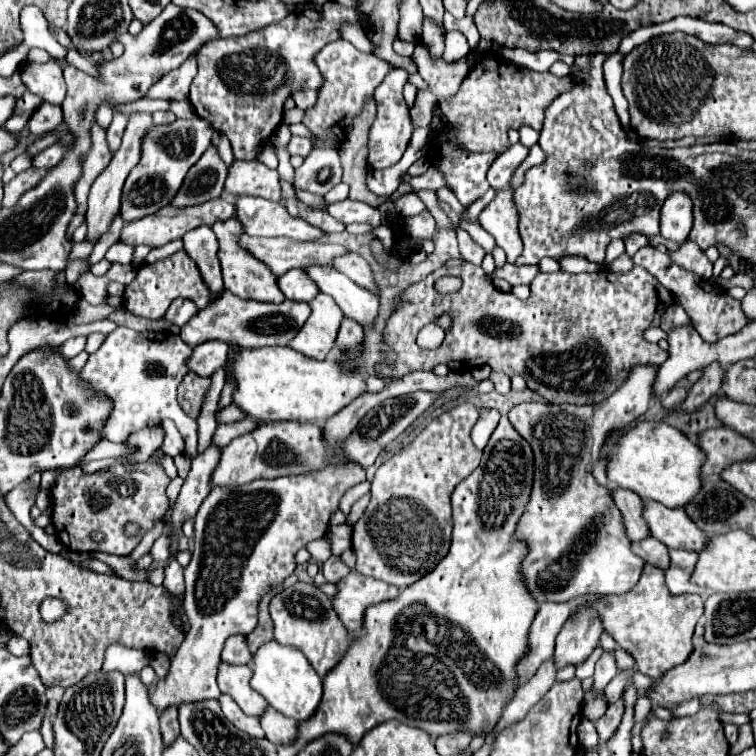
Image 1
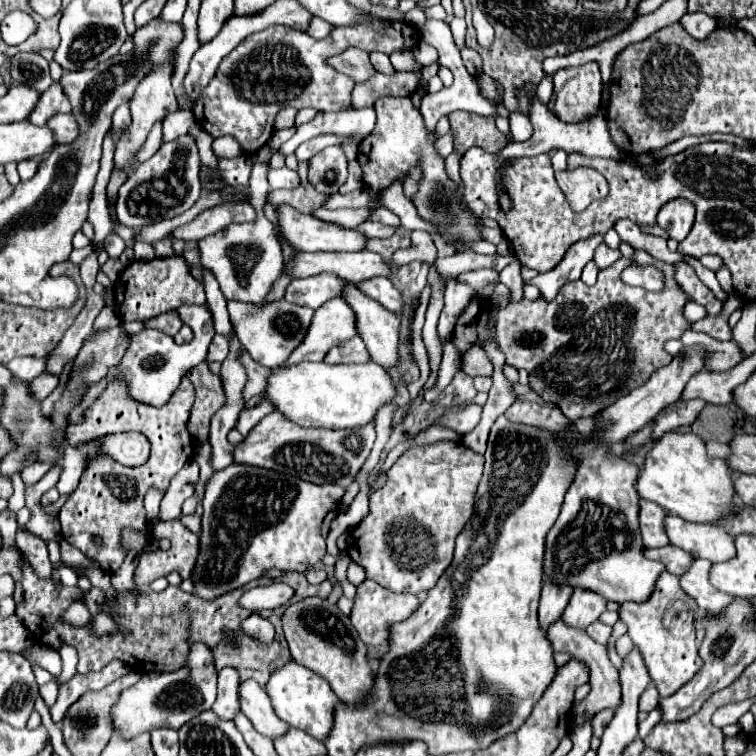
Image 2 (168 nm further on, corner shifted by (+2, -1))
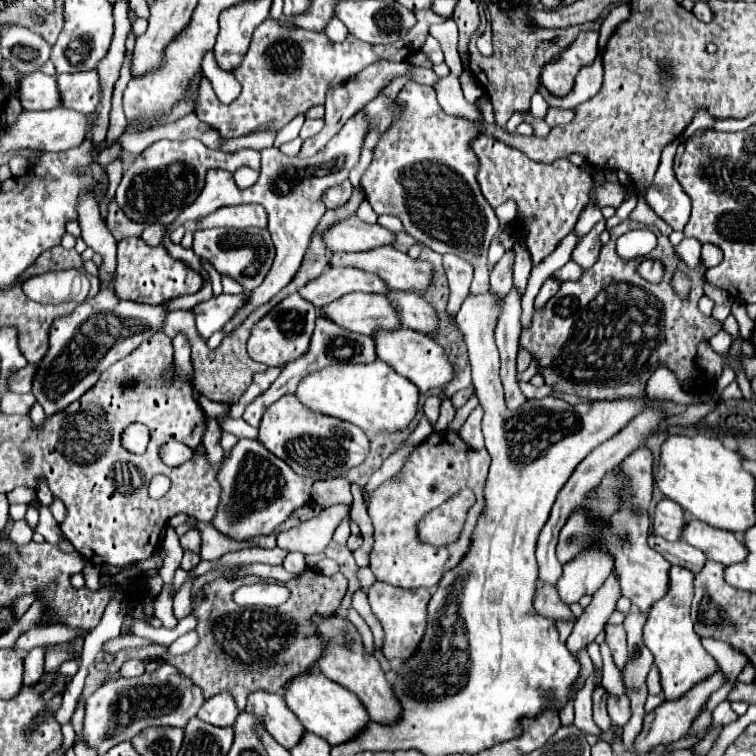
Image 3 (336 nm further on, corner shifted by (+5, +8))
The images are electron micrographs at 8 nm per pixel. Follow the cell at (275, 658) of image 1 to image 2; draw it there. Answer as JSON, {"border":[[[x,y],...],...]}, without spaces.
{"border":[[[288,661],[280,669],[272,671],[264,689],[272,701],[276,715],[282,721],[286,721],[290,727],[302,729],[304,733],[316,737],[318,741],[324,741],[324,737],[328,735],[328,731],[332,727],[334,705],[338,703],[338,697],[334,695],[334,691],[326,683],[326,679],[316,675],[312,669],[298,665],[296,661]]]}

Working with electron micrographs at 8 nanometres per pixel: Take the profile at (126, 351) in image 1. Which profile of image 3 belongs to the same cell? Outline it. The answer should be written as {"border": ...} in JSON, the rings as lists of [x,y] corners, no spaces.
{"border":[[[249,292],[241,294],[221,294],[217,298],[211,298],[207,302],[201,302],[193,308],[197,330],[203,338],[209,338],[213,332],[221,330],[229,318],[247,302]]]}

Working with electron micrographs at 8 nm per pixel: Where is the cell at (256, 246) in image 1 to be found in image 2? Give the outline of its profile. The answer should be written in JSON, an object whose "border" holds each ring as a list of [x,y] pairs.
{"border":[[[354,251],[354,253],[294,253],[286,263],[288,277],[308,277],[318,273],[334,273],[336,277],[352,283],[382,275],[388,277],[388,263],[378,253]]]}

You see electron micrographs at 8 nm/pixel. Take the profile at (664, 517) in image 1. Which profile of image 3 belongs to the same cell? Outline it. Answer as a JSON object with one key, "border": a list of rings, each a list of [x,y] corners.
{"border":[[[689,518],[685,530],[683,530],[683,540],[687,540],[691,546],[697,546],[699,550],[705,552],[707,560],[721,562],[725,566],[745,562],[747,550],[743,542],[729,530],[717,530],[697,518]]]}

